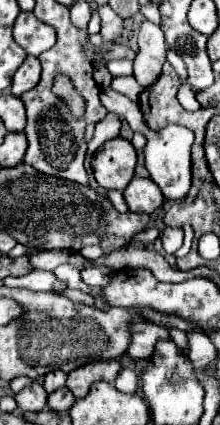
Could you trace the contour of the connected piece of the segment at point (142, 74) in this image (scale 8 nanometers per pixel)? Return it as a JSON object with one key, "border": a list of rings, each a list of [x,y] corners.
{"border":[[[145,20],[139,30],[139,52],[133,70],[135,80],[145,88],[151,86],[151,82],[159,78],[159,72],[167,60],[165,56],[167,56],[167,46],[163,30],[157,24]]]}

